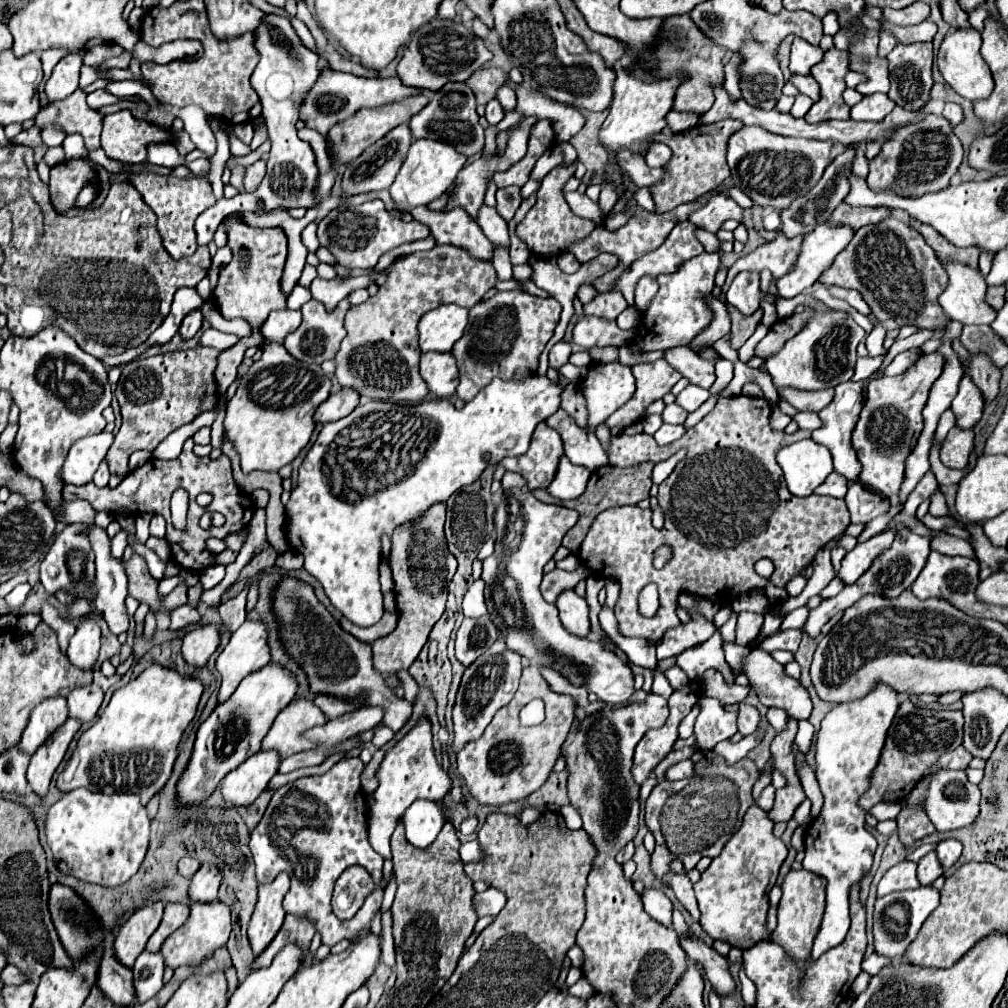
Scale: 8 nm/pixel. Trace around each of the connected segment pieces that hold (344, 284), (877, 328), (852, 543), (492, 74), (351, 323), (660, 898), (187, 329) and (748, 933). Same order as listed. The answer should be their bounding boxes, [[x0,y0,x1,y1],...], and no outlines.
[[310,276,374,309],[866,313,886,357],[828,533,856,551],[466,67,506,105],[334,245,498,403],[642,889,672,927],[180,311,202,339],[694,763,788,949]]

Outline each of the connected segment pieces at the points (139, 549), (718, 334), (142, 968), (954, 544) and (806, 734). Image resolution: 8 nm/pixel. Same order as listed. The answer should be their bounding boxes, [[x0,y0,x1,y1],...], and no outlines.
[[134,545,164,579],[690,293,730,349],[132,953,164,1003],[930,535,976,559],[796,721,814,753]]

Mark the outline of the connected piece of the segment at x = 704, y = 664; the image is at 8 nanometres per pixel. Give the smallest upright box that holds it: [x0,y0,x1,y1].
[678,631,735,685]

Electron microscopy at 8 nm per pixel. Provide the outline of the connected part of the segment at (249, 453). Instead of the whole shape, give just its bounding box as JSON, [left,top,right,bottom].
[224,343,330,471]

